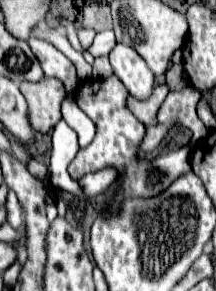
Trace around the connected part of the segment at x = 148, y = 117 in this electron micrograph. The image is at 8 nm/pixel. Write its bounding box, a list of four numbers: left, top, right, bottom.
[128,84,170,125]

